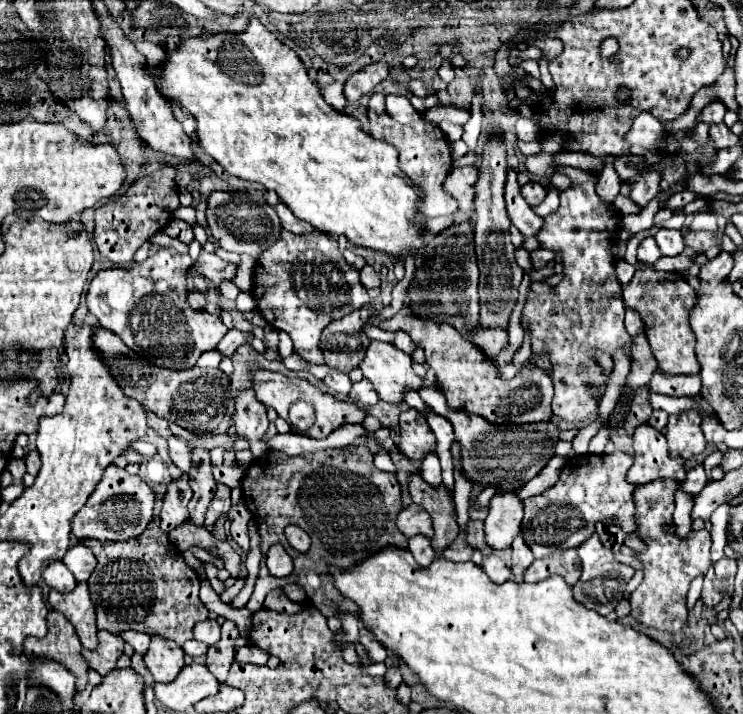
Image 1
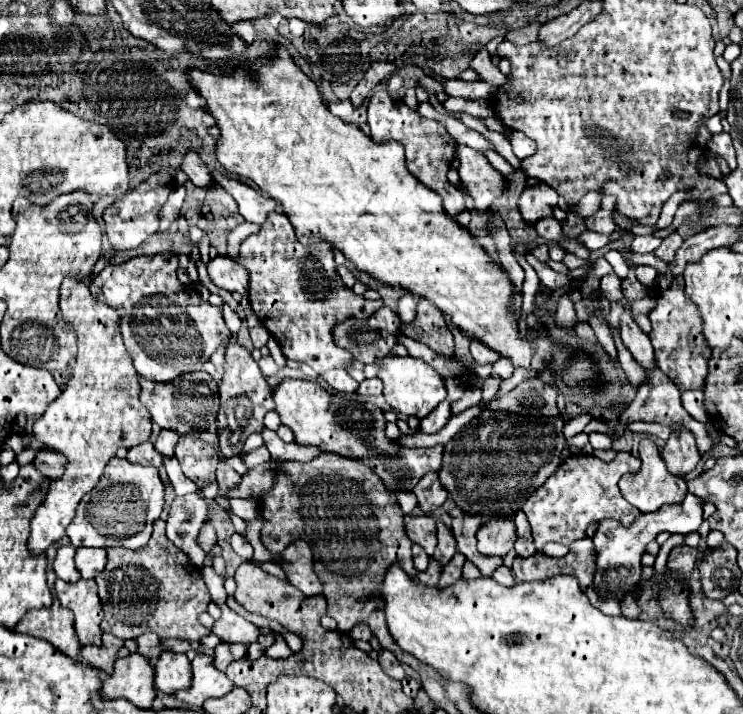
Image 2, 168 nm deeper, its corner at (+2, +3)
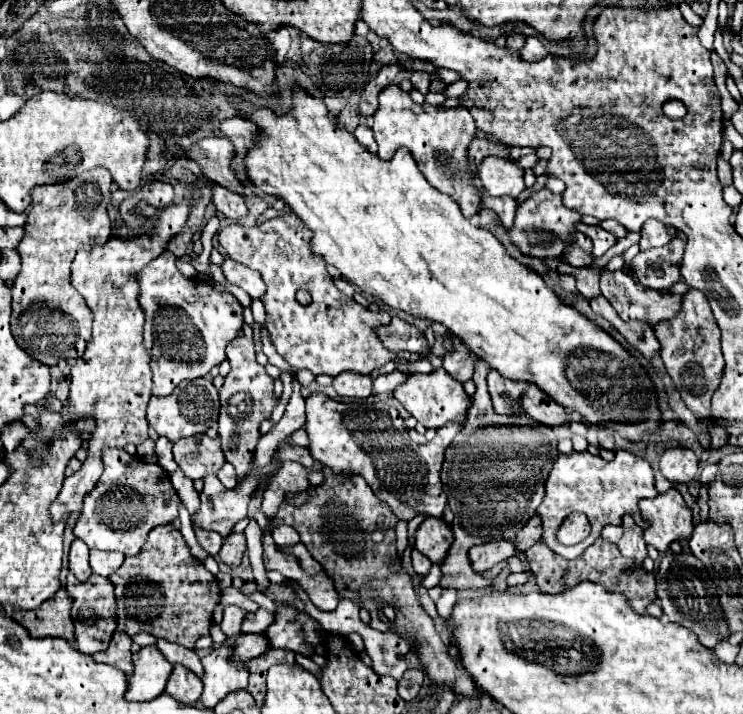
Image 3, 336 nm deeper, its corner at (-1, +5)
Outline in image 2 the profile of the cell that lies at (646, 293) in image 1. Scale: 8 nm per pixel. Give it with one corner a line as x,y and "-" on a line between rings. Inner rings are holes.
682,275
672,279
672,285
664,291
658,287
650,289
652,297
656,297
656,307
648,313
652,331
650,331
650,341
656,351
656,363
660,371
680,389
702,389
706,371
708,371
708,357
710,357
710,347
706,345
702,337
702,317
694,303
684,295
684,279

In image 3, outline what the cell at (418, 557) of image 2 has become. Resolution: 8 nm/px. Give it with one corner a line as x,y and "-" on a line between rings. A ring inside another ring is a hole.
413,549
411,557
413,557
413,571
417,575
427,575
431,569
431,561
423,553
417,553
417,549

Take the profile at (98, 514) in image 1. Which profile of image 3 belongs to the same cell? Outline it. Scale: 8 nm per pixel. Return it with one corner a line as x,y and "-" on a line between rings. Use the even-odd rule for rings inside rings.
103,449
105,471
95,489
85,497
81,515
75,523
75,537
89,549
121,551
137,555
153,527
173,523
179,517
179,495
171,487
169,475
157,463
145,463
125,449

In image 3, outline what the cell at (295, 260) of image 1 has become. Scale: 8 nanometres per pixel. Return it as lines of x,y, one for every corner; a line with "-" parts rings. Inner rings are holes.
277,217
257,227
243,227
237,223
227,225
219,233
219,243
233,261
257,269
263,275
267,285
267,293
261,297
267,309
265,329
277,353
293,369
309,369
313,375
329,377
335,377
341,371
369,375
397,357
397,353
381,345
375,331
377,327
387,325
391,315
387,311
369,311
367,307
357,305
355,299
349,299
335,287
321,257
301,249
295,251
293,247
287,247
287,241
281,243
277,237
-
299,289
307,289
313,295
309,307
295,301

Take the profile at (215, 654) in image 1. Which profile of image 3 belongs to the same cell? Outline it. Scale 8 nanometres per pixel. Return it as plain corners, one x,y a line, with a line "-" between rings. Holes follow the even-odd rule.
263,633
243,634
237,638
237,645
230,661
245,662
253,657
259,657
261,653
265,653
267,649
271,649
269,641
265,641

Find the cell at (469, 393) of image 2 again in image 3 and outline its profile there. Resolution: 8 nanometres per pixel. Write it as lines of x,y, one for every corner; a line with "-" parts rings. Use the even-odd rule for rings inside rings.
315,393
307,399
305,429
311,439
313,459
329,467
335,475
361,475
401,521
411,521
417,515
443,515
447,497
441,487
439,471
443,453
461,427
463,425
447,423
437,429
435,443
417,445
409,439
399,411
389,403
339,403
323,393

